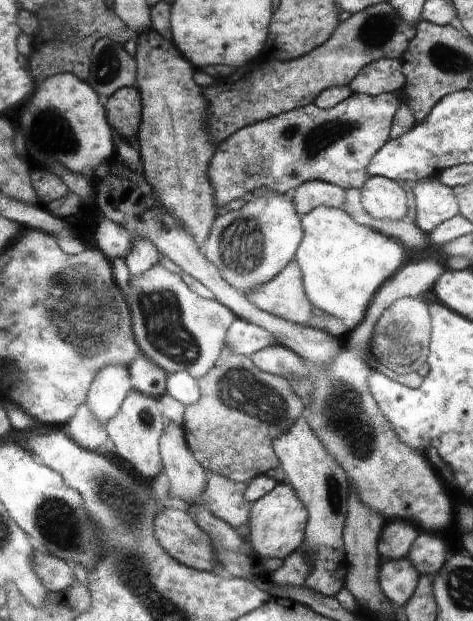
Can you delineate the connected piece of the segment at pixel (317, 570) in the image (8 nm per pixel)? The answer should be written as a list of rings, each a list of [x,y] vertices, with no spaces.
[[[303,416],[285,435],[278,436],[274,447],[279,460],[282,460],[281,470],[286,474],[285,482],[294,488],[298,499],[309,513],[305,540],[299,548],[299,551],[307,555],[312,562],[312,569],[306,578],[305,586],[323,596],[335,597],[345,588],[348,570],[345,526],[349,512],[348,496],[351,484],[346,472],[336,463],[334,456],[327,454],[327,450],[317,440],[314,429]]]

